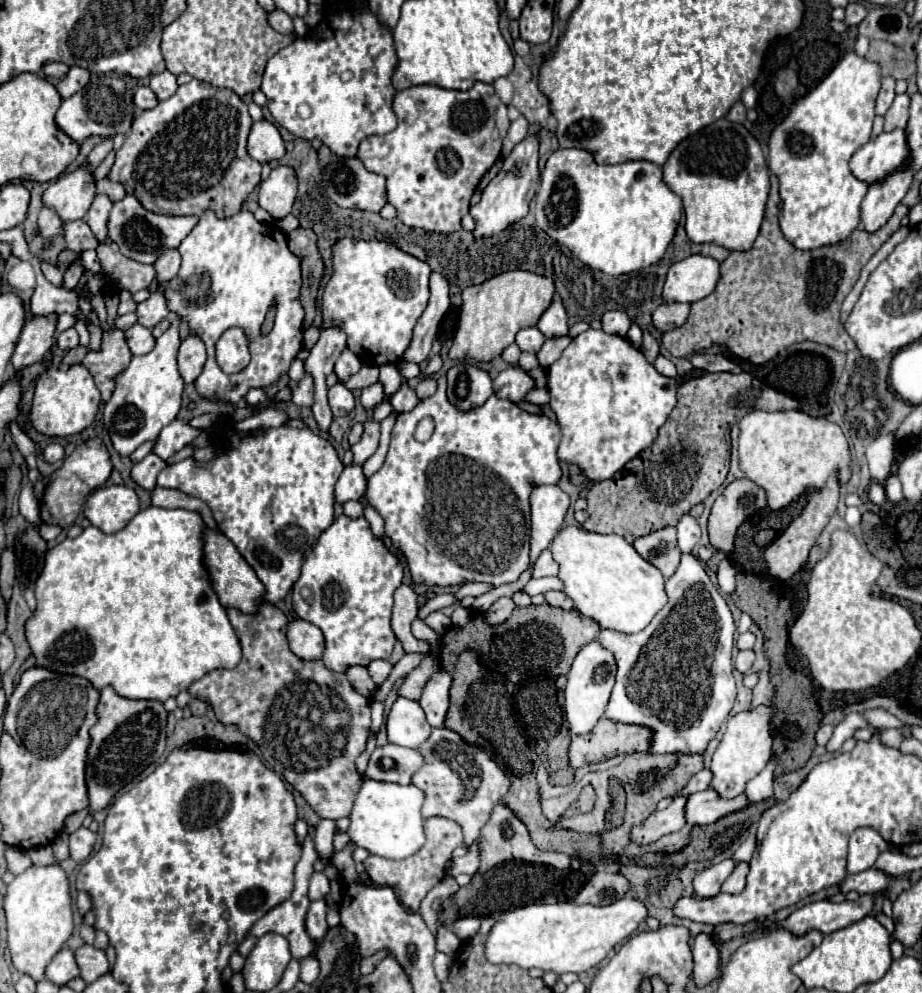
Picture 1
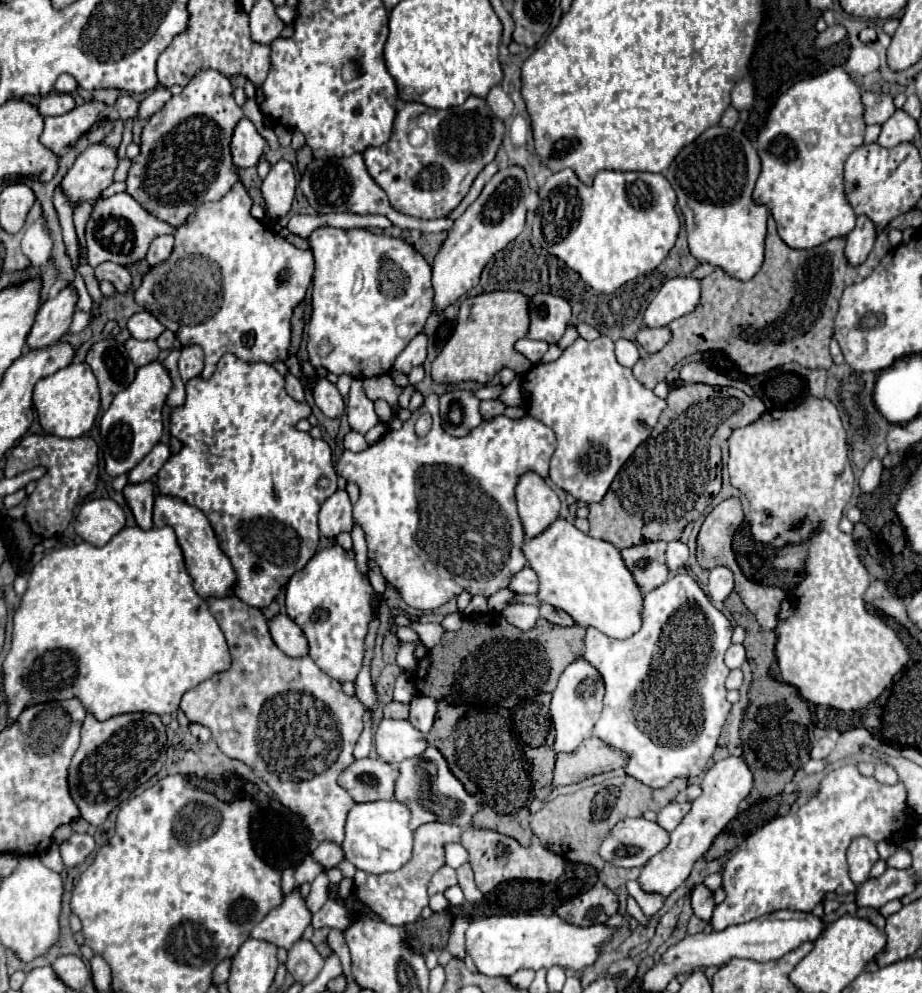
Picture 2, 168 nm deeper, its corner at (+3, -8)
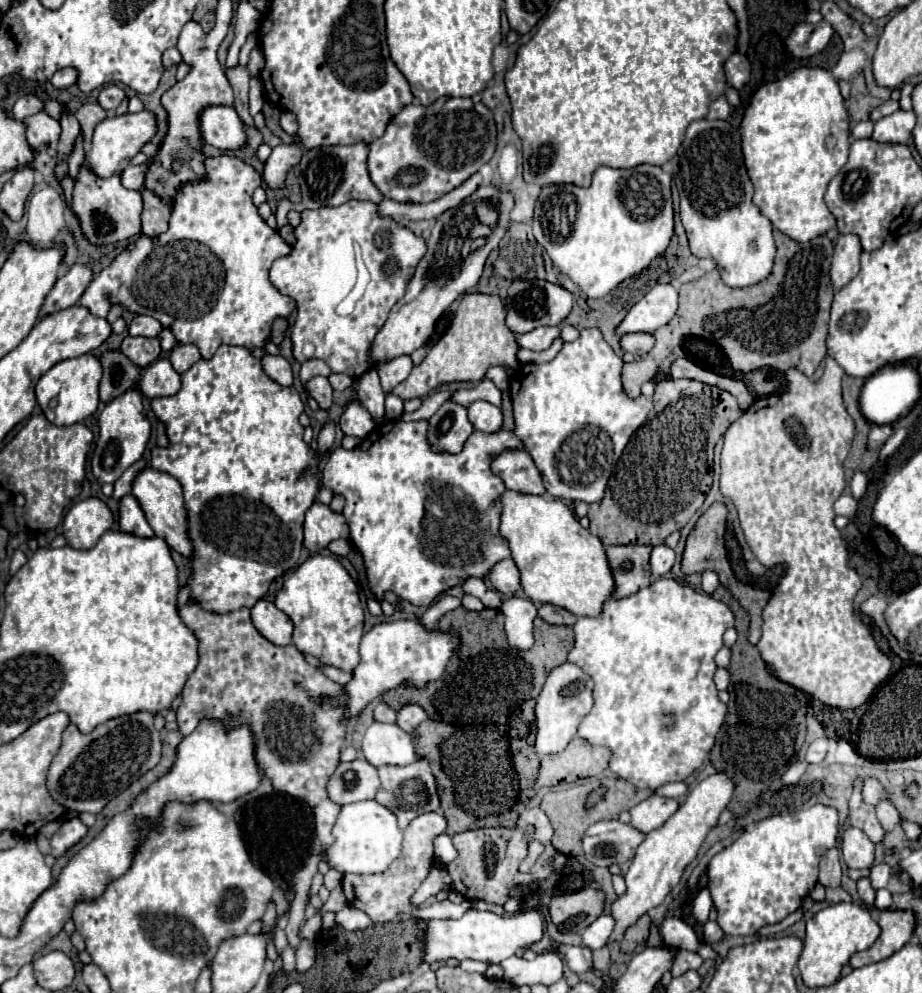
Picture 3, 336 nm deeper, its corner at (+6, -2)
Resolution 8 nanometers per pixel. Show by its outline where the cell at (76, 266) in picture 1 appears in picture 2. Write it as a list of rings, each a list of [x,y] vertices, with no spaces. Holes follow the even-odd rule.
[[[81,202],[77,206],[77,212],[73,214],[73,220],[75,220],[75,230],[77,230],[77,236],[79,236],[79,242],[81,242],[81,252],[83,252],[83,260],[81,264],[87,264],[87,244],[85,244],[85,226],[87,226],[87,220],[91,216],[91,210],[93,206],[89,202]]]

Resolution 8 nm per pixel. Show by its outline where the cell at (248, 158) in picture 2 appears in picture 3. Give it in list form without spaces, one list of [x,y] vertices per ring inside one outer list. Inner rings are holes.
[[[206,106],[200,112],[200,132],[204,142],[220,150],[238,150],[246,144],[244,124],[232,106]]]

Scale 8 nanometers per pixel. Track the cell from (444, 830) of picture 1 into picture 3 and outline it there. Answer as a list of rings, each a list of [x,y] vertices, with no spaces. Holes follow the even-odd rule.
[[[428,812],[428,814],[422,814],[422,816],[414,818],[408,824],[408,828],[404,830],[404,834],[406,834],[406,852],[404,852],[404,856],[400,856],[390,866],[390,870],[386,870],[382,874],[374,874],[374,876],[344,874],[342,886],[344,886],[344,894],[346,894],[348,904],[364,910],[372,918],[372,922],[390,922],[390,920],[396,918],[398,912],[414,910],[414,906],[408,900],[418,890],[422,880],[428,876],[428,872],[432,868],[432,862],[434,862],[432,842],[444,830],[446,830],[446,818],[442,814]]]

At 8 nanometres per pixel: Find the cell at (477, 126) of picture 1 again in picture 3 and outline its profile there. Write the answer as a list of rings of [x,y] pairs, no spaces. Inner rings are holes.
[[[444,96],[430,106],[410,104],[392,118],[384,136],[370,144],[368,170],[376,188],[390,200],[426,204],[460,186],[496,150],[492,110],[476,98]]]

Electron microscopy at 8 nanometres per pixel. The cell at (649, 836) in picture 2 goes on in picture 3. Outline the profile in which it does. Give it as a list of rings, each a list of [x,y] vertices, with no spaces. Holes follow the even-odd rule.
[[[602,820],[592,824],[582,838],[582,850],[588,862],[596,866],[624,864],[634,858],[636,846],[646,836],[618,820]]]

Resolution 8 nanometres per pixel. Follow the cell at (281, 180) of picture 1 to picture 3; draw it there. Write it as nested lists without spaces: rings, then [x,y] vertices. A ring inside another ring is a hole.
[[[294,138],[290,144],[278,144],[264,166],[264,180],[270,188],[280,188],[284,184],[288,168],[292,168],[302,158],[302,142]]]

